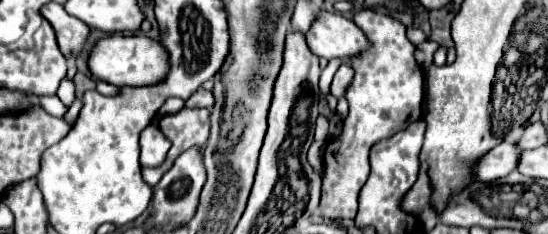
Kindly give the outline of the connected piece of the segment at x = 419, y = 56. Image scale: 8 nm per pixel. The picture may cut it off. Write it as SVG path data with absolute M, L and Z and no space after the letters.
M430 40L418 44L418 46L416 46L416 62L426 70L426 68L432 64L432 56L434 56L434 52L436 52L438 48L440 48L440 44L430 42Z

